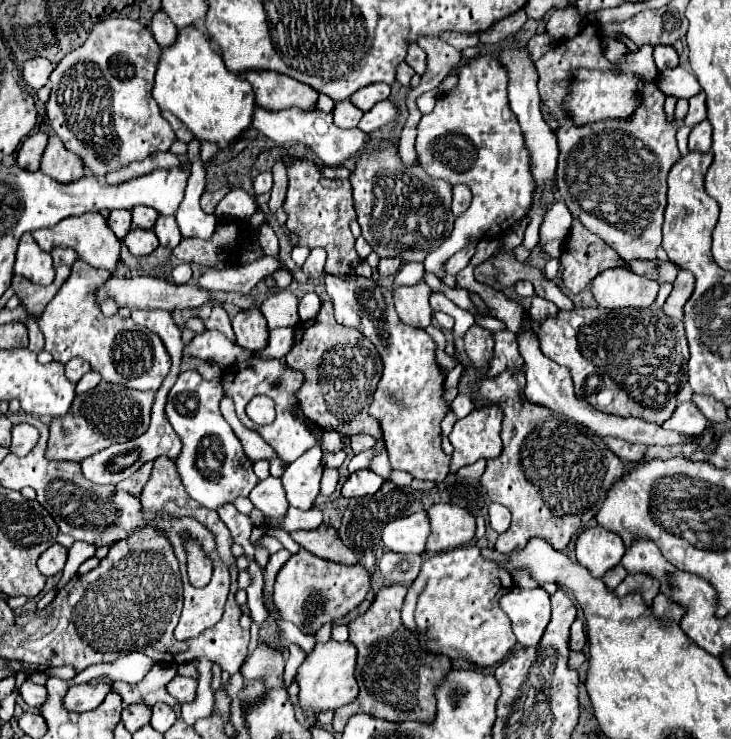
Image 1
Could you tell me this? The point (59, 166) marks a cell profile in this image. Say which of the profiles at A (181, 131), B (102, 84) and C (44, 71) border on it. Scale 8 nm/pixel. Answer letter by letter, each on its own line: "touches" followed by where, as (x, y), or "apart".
A: apart
B: touches (71, 150)
C: apart

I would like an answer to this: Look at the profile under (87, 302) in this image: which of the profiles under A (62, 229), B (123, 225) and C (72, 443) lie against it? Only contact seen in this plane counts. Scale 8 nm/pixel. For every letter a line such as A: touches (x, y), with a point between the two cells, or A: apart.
A: touches (94, 266)
B: apart
C: touches (128, 386)

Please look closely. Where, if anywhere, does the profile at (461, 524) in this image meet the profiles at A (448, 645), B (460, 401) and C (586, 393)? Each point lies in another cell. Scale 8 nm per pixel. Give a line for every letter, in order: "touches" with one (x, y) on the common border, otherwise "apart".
A: touches (451, 548)
B: apart
C: apart

